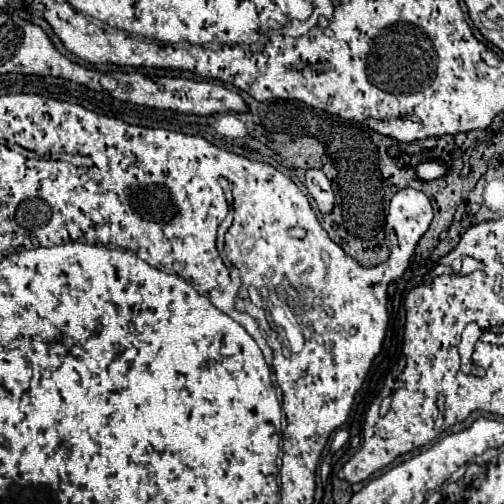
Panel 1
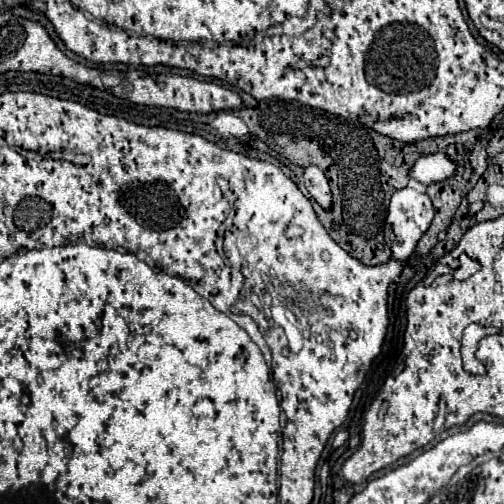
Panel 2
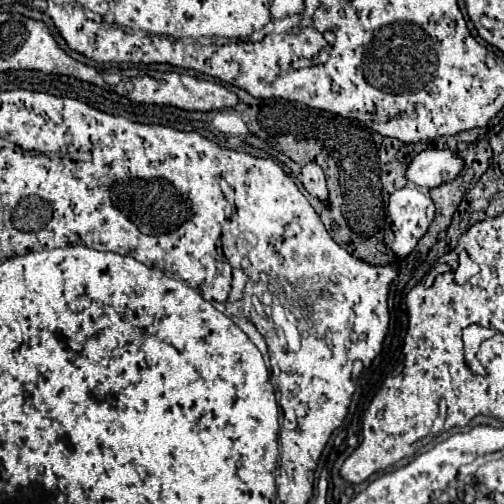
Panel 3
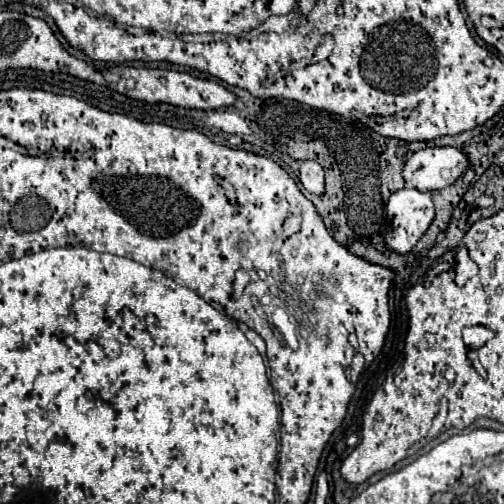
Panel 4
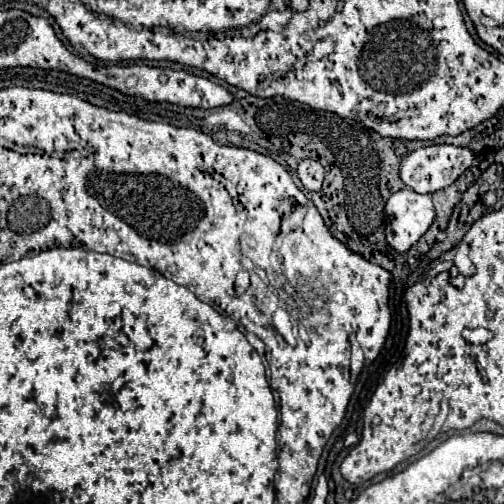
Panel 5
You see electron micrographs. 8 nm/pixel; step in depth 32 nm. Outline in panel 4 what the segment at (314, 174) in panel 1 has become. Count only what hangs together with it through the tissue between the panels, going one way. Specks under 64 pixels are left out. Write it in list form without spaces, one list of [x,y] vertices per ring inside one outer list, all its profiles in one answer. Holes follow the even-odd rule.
[[[312,160],[300,162],[298,178],[310,194],[322,194],[324,192],[324,170],[318,162],[312,162]]]

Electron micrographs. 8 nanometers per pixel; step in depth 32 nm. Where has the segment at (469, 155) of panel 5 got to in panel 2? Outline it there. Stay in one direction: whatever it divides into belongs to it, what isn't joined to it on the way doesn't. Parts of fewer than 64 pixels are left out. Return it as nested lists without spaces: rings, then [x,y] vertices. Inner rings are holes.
[[[444,152],[422,154],[410,168],[410,178],[424,186],[432,186],[436,182],[452,178],[456,170],[458,170],[458,164]]]

